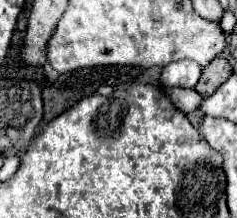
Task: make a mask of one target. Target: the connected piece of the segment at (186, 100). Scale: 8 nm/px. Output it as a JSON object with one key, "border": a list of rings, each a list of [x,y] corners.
{"border":[[[163,87],[163,91],[169,95],[169,99],[171,99],[171,103],[179,109],[179,111],[183,111],[183,113],[191,113],[191,111],[195,111],[197,107],[199,107],[199,103],[203,101],[203,95],[199,95],[195,89],[173,89],[173,91],[167,91],[165,87]]]}

